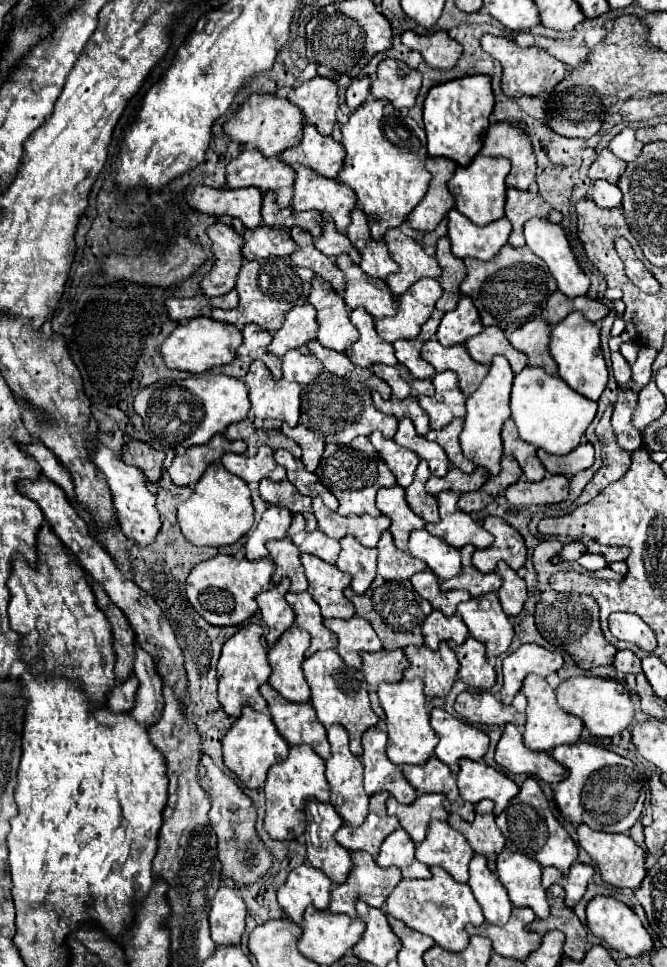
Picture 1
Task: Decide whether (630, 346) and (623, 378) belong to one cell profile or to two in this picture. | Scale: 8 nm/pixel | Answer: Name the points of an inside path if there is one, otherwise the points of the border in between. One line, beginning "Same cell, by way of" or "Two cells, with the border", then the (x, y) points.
Two cells, with the border (620, 351), (621, 355), (623, 355), (627, 363), (631, 366)

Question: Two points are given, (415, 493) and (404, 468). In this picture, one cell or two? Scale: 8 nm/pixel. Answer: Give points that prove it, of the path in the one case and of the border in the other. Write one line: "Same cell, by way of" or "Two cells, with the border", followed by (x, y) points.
Two cells, with the border (405, 488), (409, 487), (412, 484), (416, 469), (418, 468), (419, 462), (421, 460)

